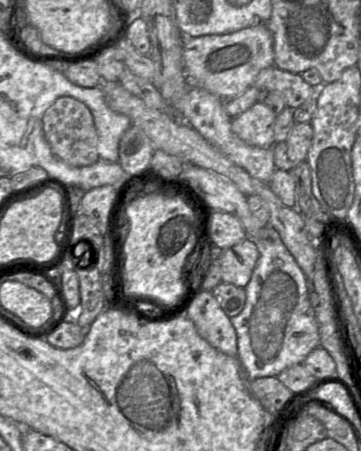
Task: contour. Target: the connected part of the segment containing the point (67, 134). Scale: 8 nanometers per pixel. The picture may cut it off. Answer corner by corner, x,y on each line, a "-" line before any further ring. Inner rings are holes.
61,96
46,110
43,116
43,131
52,153
70,166
89,166
100,159
93,116
84,103
73,97

